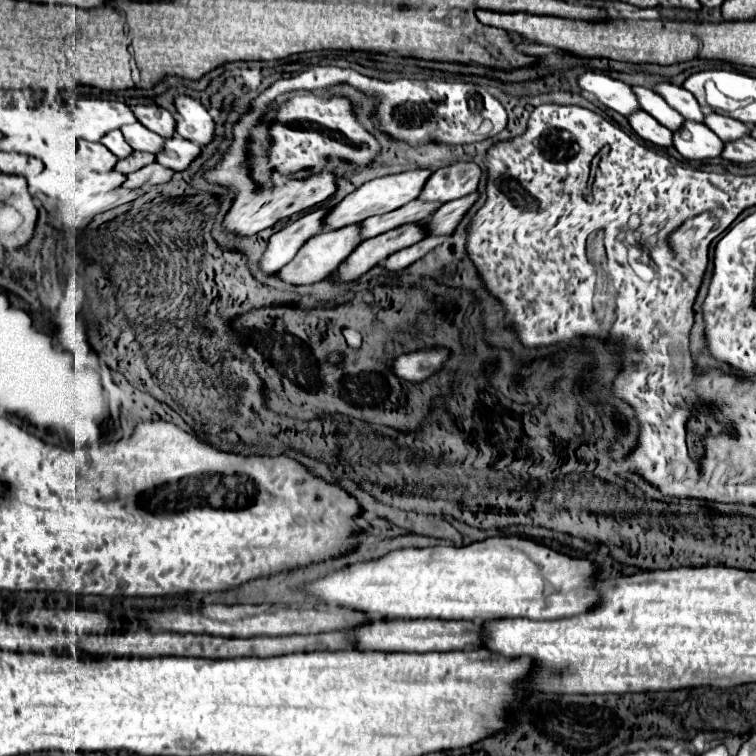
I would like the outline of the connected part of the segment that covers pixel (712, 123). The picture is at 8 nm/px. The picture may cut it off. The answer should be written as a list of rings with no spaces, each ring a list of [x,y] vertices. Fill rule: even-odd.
[[[708,112],[704,114],[704,124],[716,134],[720,136],[724,142],[734,140],[734,138],[742,138],[744,134],[750,132],[750,128],[744,122],[738,122],[734,118],[726,118],[724,114],[718,112]]]

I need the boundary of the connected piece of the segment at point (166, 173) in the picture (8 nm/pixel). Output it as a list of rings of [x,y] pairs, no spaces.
[[[154,162],[154,164],[148,164],[148,166],[128,174],[126,182],[122,186],[124,188],[140,188],[144,184],[163,184],[172,178],[172,174],[174,174],[172,170],[168,170],[168,168],[160,166],[158,162]]]

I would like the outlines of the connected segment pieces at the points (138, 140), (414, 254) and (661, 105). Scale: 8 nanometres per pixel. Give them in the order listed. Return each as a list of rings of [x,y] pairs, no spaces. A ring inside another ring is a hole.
[[[134,122],[134,124],[130,124],[130,126],[122,126],[120,132],[124,134],[126,142],[128,142],[134,150],[142,150],[142,152],[152,152],[152,154],[156,154],[156,152],[162,148],[162,142],[164,142],[156,132],[148,130],[148,128],[142,126],[140,122]]]
[[[446,236],[424,238],[422,242],[416,242],[416,244],[410,246],[410,248],[402,248],[402,250],[394,252],[394,254],[388,256],[380,266],[382,266],[384,270],[388,270],[388,272],[400,272],[400,270],[404,270],[406,266],[410,266],[412,262],[420,260],[420,258],[422,258],[426,252],[430,252],[434,246],[442,244],[444,238],[446,238]]]
[[[632,86],[632,88],[634,88],[634,94],[636,94],[636,98],[638,98],[640,108],[646,110],[648,114],[652,114],[660,124],[664,124],[664,126],[670,128],[672,132],[682,126],[684,118],[682,118],[676,110],[672,110],[672,108],[666,104],[666,100],[662,100],[660,94],[656,94],[654,90],[650,90],[650,88],[646,88],[646,86]]]

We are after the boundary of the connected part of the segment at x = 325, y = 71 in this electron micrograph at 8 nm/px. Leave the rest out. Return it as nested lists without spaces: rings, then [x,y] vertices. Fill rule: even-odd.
[[[310,66],[304,72],[298,72],[290,78],[276,80],[270,88],[266,88],[258,98],[252,100],[250,110],[240,118],[258,118],[266,104],[272,102],[278,94],[290,90],[314,90],[326,88],[338,82],[348,82],[358,90],[364,90],[370,96],[378,98],[376,106],[376,126],[392,136],[398,136],[410,144],[420,142],[444,142],[444,144],[468,144],[476,140],[486,140],[496,136],[506,126],[506,110],[504,106],[484,88],[478,84],[468,82],[444,82],[444,80],[378,80],[364,76],[352,68],[338,68],[338,66]]]

